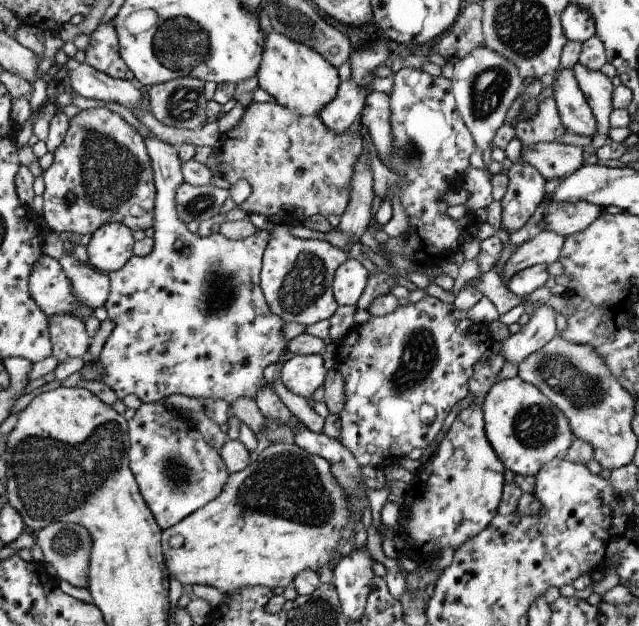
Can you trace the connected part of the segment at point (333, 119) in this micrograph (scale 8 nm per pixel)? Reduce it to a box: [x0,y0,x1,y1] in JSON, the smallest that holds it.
[320,79,368,133]

